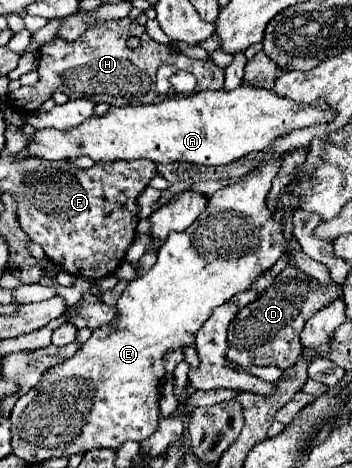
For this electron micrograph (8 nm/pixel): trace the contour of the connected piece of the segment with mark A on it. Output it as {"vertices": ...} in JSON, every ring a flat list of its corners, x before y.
{"vertices":[[240,86,236,90,202,90,194,92,190,96,170,96,160,104,148,104,148,106,124,106,114,108,104,116,92,116,80,126,72,130,36,130,30,136,30,144,16,156,16,158,30,158,38,156,44,160,74,160,78,156,90,156,94,162,116,162,116,160,134,160,134,158,148,158,156,164,170,164,170,162,192,162,202,166,222,166,238,160,240,156,246,156,250,152,260,152,266,146,270,146,276,138,296,130,296,128,308,128,314,124,326,124,334,120,334,112,322,110,320,104,296,104,290,98,280,98,272,90,254,88,254,86]]}

